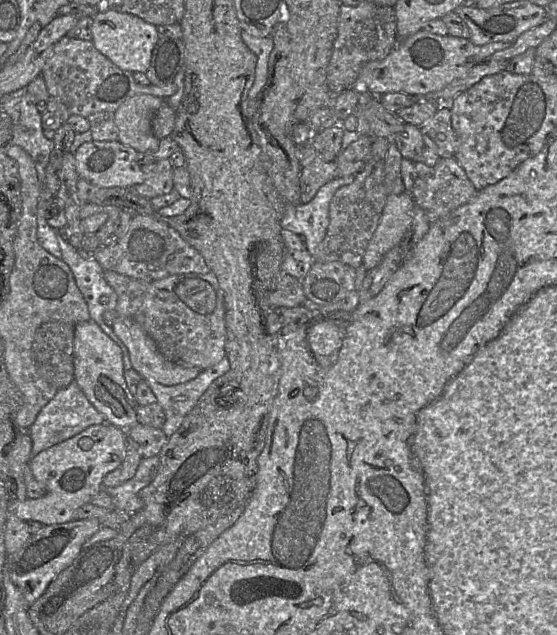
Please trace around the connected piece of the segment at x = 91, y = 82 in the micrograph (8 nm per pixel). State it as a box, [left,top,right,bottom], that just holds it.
[41,37,177,118]

